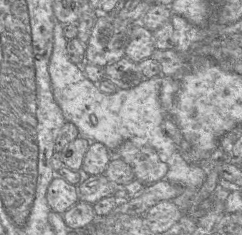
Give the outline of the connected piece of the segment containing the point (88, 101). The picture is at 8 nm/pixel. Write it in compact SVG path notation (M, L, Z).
M56 19L53 32L53 50L48 71L54 99L62 111L65 121L76 126L79 136L90 142L100 142L110 151L115 151L125 141L153 148L161 161L168 166L164 179L183 188L182 193L172 201L180 206L183 214L187 212L188 198L205 180L205 164L194 164L187 161L183 152L162 129L162 122L166 114L161 106L159 93L164 76L160 74L150 79L143 78L133 88L118 89L112 94L102 93L95 83L85 76L82 66L70 61L66 49L68 40L63 35L62 24Z

